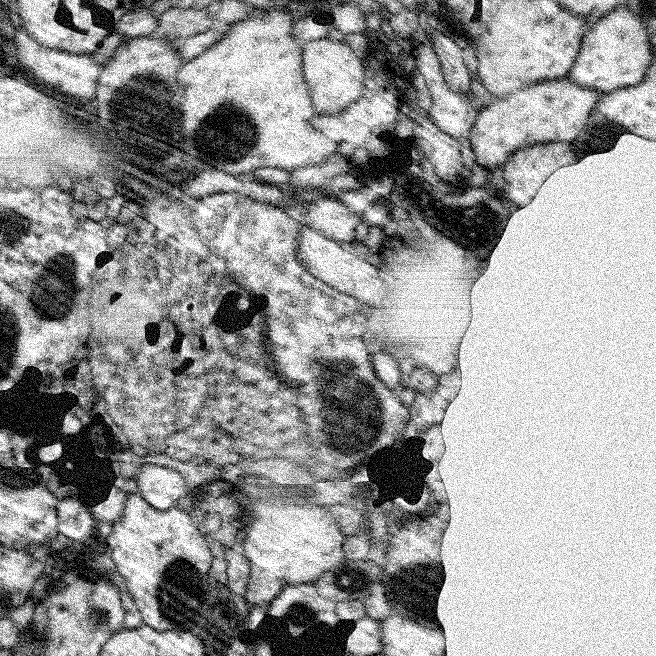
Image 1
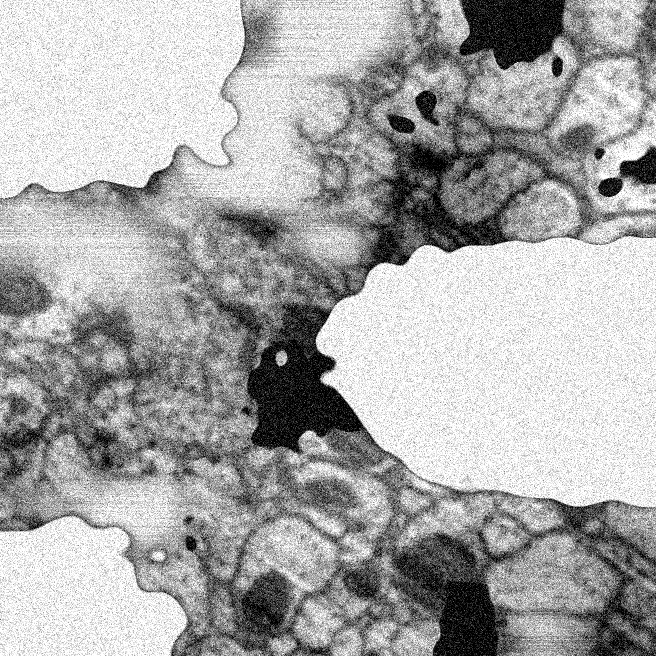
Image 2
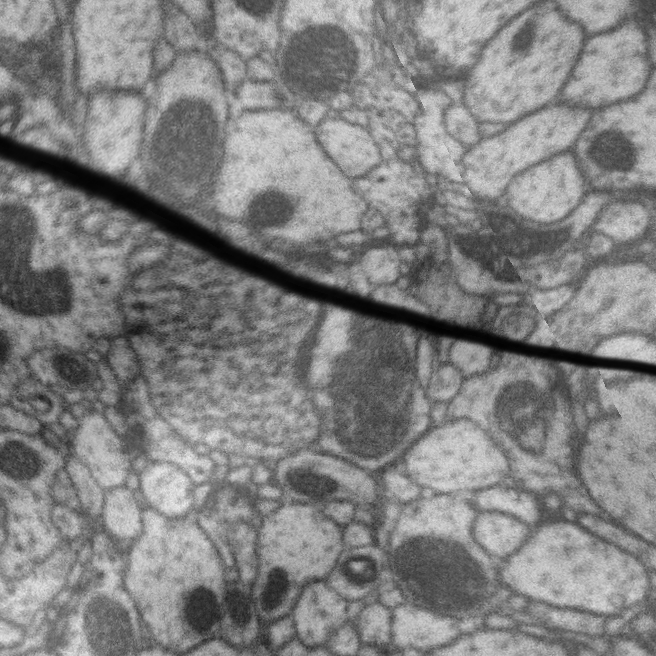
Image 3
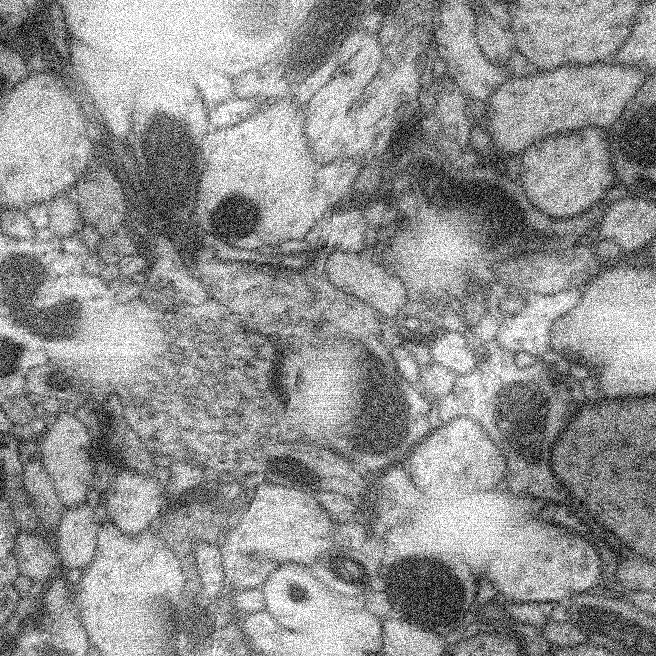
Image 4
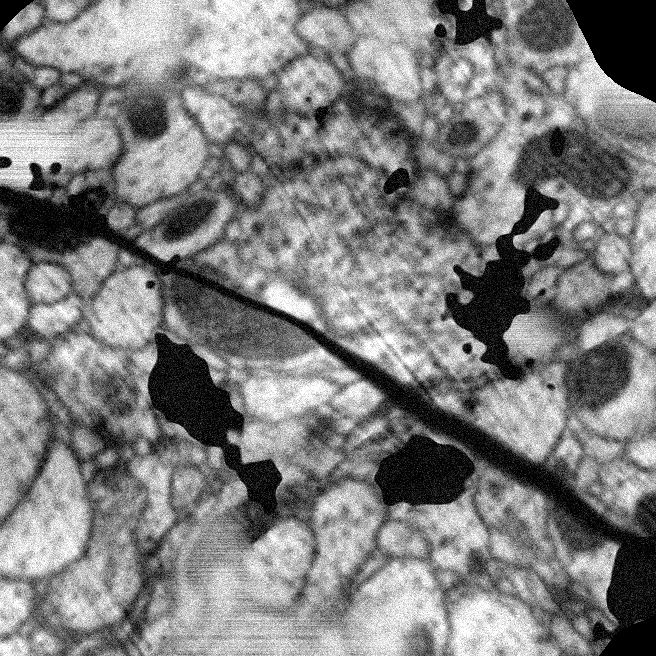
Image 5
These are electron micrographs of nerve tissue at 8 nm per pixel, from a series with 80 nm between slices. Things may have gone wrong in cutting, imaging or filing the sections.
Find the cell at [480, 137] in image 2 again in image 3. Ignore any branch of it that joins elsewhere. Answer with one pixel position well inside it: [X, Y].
[461, 125]

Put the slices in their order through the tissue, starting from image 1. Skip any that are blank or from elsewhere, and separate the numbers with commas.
1, 4, 3, 5, 2

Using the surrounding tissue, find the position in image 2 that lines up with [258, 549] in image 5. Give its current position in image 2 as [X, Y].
[543, 234]

